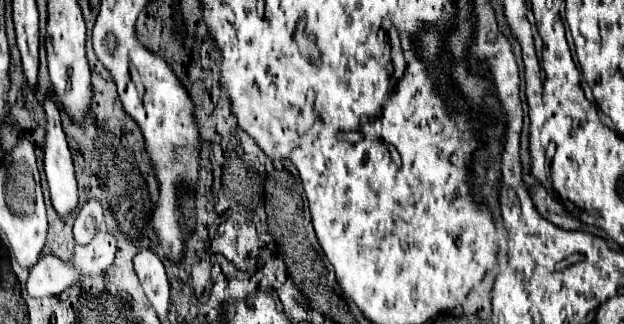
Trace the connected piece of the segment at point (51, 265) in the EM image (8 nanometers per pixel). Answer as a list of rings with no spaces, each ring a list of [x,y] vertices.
[[[44,255],[28,277],[28,295],[30,297],[58,297],[70,289],[70,271],[58,267],[56,255]]]

